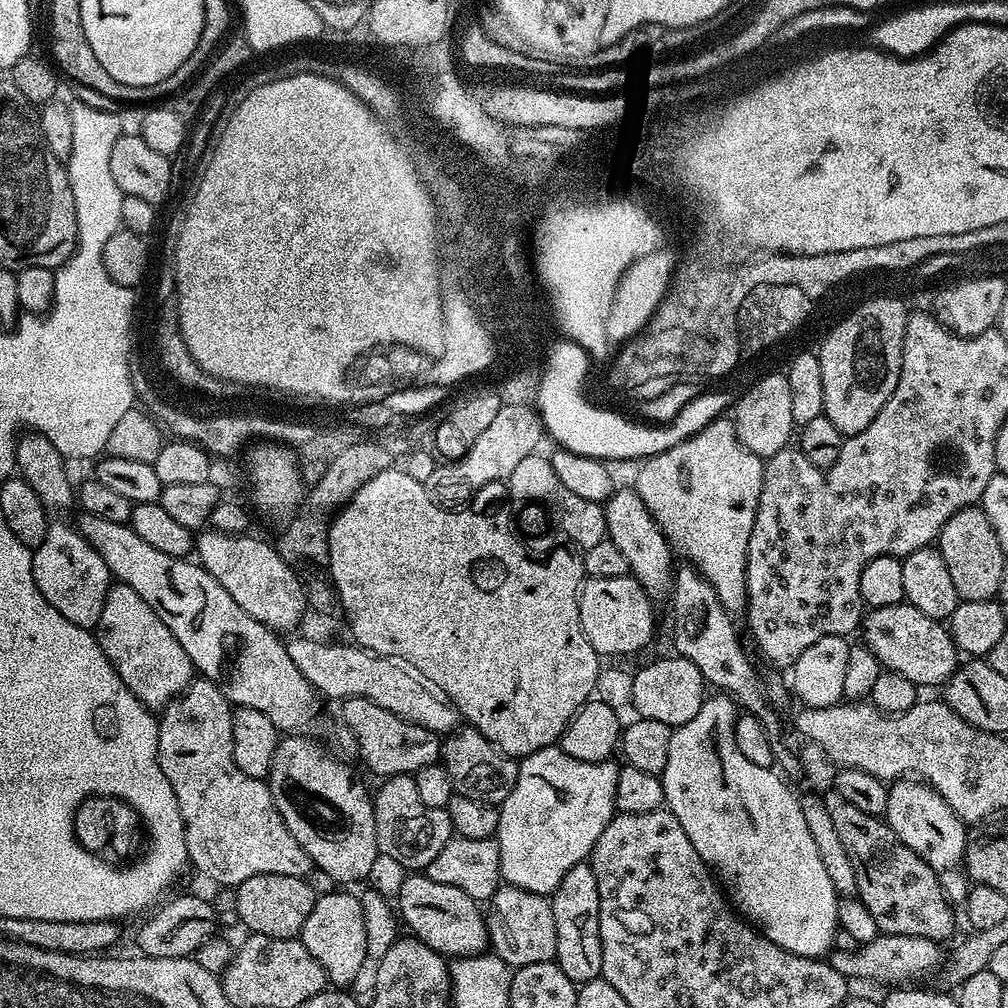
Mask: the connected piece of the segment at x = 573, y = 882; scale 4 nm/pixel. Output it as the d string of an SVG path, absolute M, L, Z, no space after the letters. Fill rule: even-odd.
M591 863L579 864L568 871L550 899L558 934L555 963L559 964L562 974L566 974L566 978L570 978L577 986L597 979L602 970L600 899Z

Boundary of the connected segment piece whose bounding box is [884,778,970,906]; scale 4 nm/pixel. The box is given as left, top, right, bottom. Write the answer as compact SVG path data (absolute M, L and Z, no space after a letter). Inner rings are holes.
M905 778L895 781L889 787L884 816L901 842L936 871L944 897L953 905L963 905L968 898L970 881L961 865L964 863L964 847L968 845L970 836L969 833L964 833L966 825L958 818L958 814L950 810L947 802L931 786L919 780Z

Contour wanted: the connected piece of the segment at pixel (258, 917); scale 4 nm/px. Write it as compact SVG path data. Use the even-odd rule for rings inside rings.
M254 874L254 878L246 878L246 882L235 885L234 891L238 898L240 924L248 927L249 933L287 940L299 937L318 895L307 879L286 874Z

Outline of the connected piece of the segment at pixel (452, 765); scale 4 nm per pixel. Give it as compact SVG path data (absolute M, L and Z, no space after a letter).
M471 726L457 727L455 732L443 737L440 760L446 774L450 774L452 791L455 795L474 798L474 802L497 806L507 798L510 790L514 790L514 782L518 778L520 769L519 763L513 757L501 752L477 728Z

